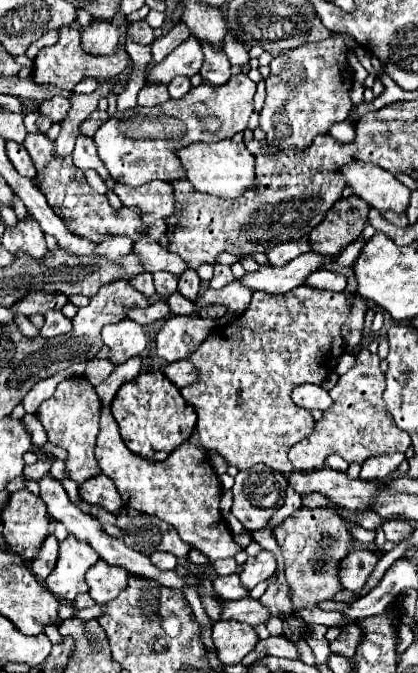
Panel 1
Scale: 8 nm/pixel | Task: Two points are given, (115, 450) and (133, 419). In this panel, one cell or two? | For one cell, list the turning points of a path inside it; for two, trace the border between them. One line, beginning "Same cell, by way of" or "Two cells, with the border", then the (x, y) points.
Two cells, with the border (111, 405), (112, 415), (118, 422), (126, 447), (132, 453), (138, 455), (138, 457), (155, 462)

